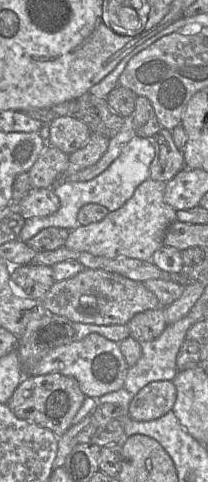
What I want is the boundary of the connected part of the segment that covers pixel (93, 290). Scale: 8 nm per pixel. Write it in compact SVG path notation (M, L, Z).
M85 268L72 278L56 281L41 300L47 313L98 326L124 325L138 313L160 307L157 297L143 285L120 274Z

